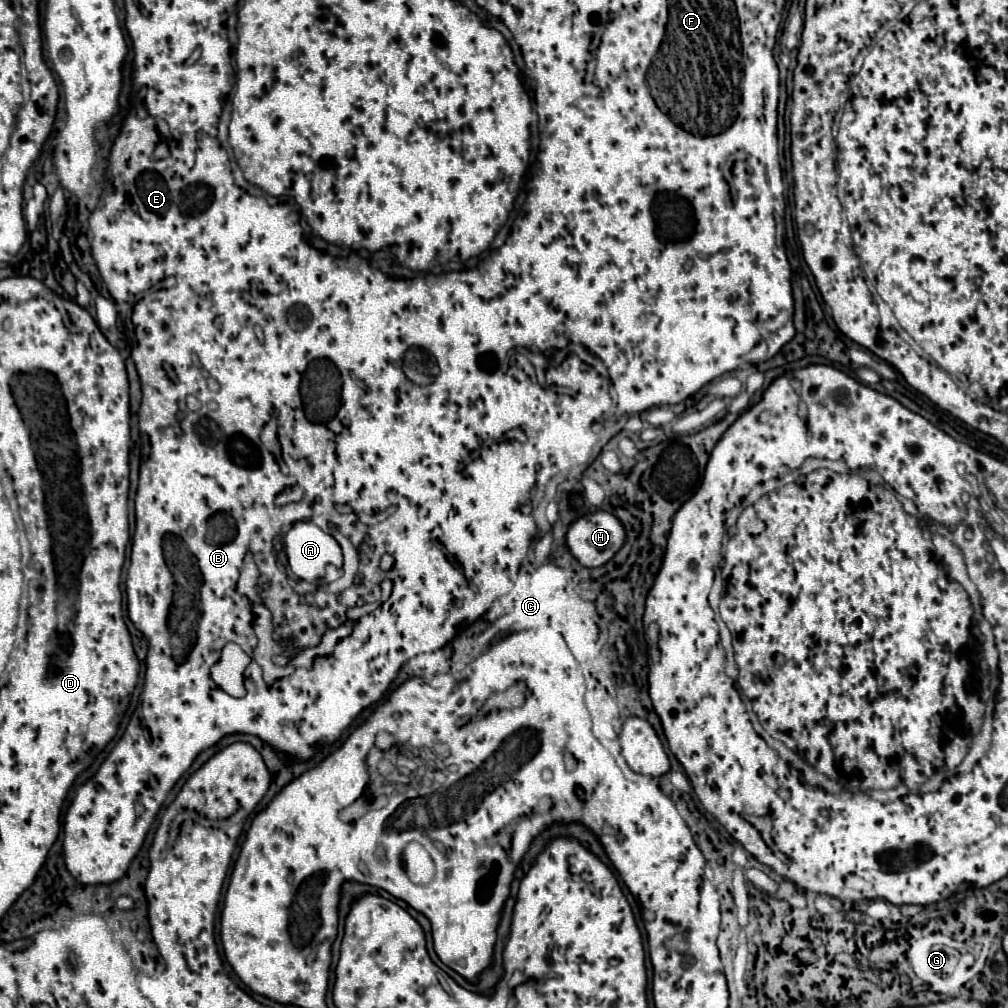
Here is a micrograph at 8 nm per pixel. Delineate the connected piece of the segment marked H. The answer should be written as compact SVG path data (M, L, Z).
M598 510L578 518L570 526L566 542L582 566L598 568L624 546L626 530L614 514Z

